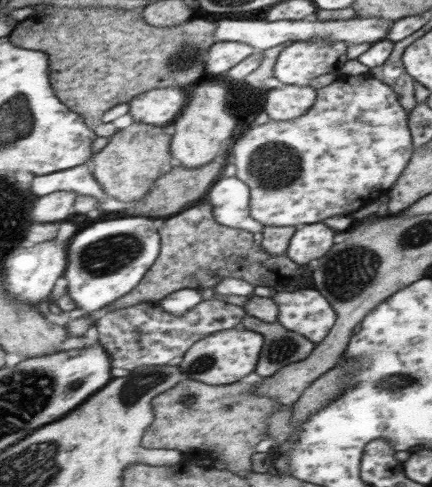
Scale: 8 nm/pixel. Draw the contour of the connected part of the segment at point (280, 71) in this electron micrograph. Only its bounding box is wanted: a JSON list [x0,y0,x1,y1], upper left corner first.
[272,41,345,86]

